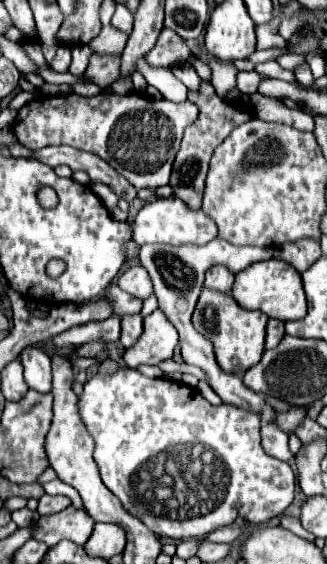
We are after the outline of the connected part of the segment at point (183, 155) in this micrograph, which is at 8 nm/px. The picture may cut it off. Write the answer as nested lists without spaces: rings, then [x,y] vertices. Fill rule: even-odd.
[[[202,82],[202,88],[198,94],[190,92],[188,94],[190,100],[196,102],[196,106],[200,108],[200,114],[196,118],[194,124],[190,124],[184,130],[184,138],[182,138],[182,146],[176,154],[174,166],[172,166],[172,176],[170,176],[170,186],[174,188],[174,198],[180,198],[190,210],[200,210],[202,206],[202,192],[204,192],[204,180],[206,180],[206,172],[208,172],[208,162],[212,158],[214,148],[224,142],[224,138],[240,124],[254,120],[254,112],[250,110],[250,106],[238,106],[238,104],[230,104],[224,98],[220,98],[214,88],[208,82]]]

